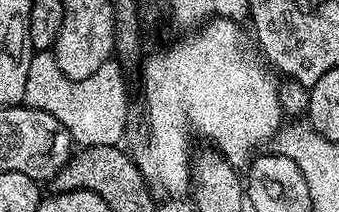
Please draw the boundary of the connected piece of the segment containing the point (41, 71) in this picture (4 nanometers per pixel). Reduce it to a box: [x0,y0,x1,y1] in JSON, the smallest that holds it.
[24,52,129,146]

